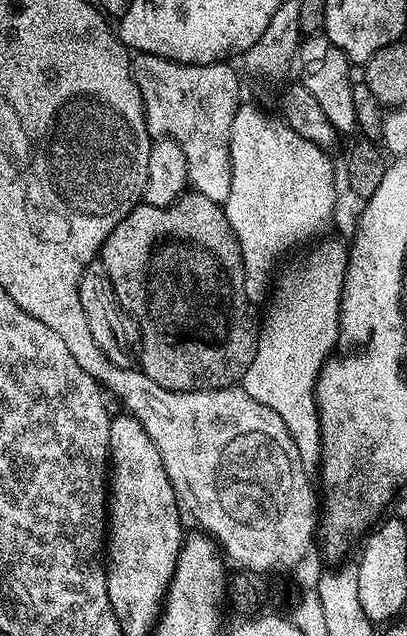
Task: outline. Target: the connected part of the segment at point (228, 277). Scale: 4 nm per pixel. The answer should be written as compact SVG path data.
M192 190L186 191L178 196L173 203L163 208L163 216L159 214L159 210L153 210L153 206L142 202L131 210L131 214L127 214L127 218L123 218L123 222L119 222L119 226L115 226L115 230L111 230L111 234L105 240L105 245L102 246L99 253L100 267L109 275L109 283L112 284L117 299L122 302L133 300L134 306L138 308L135 324L136 327L137 324L141 327L141 336L139 332L139 348L141 344L140 371L145 372L147 378L159 382L159 386L163 386L167 390L206 392L216 388L232 388L238 382L244 381L247 366L251 366L251 362L257 353L259 332L256 327L253 329L253 316L249 313L251 301L249 295L245 293L245 279L241 277L241 264L238 264L237 246L233 243L233 236L230 235L228 224L225 224L225 216L221 216L223 211L225 211L224 207L211 202L211 198L203 198L203 194Z

